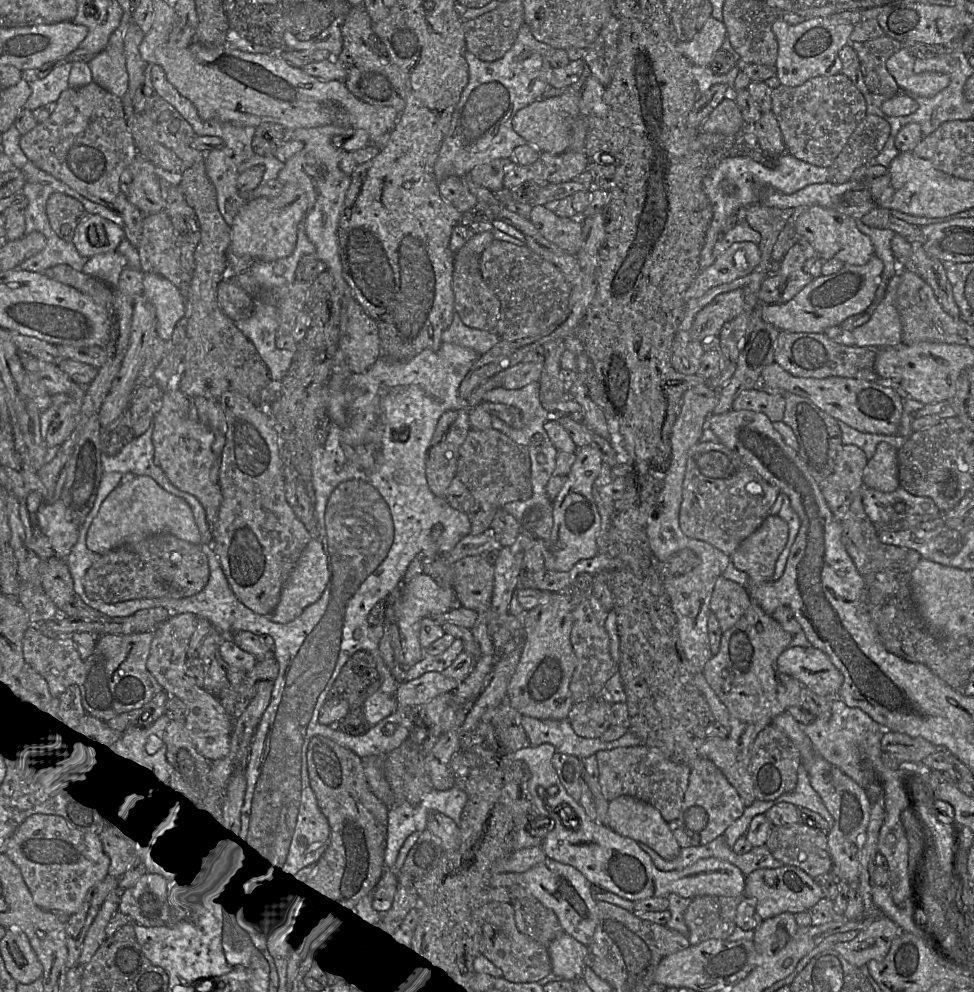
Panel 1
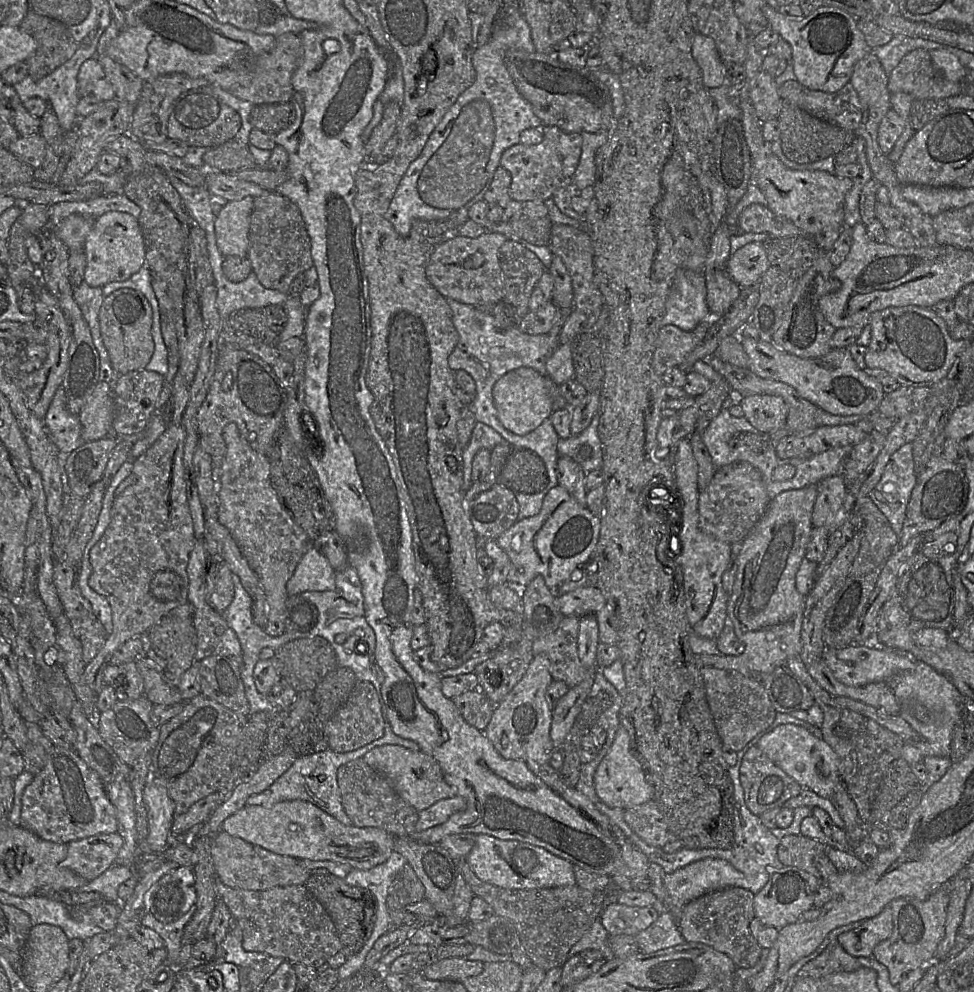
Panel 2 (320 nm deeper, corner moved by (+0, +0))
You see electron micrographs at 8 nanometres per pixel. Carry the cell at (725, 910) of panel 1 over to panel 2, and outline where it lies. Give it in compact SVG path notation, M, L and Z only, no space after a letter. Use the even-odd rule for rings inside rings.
M729 887L707 893L685 904L678 918L678 929L686 942L706 944L726 954L736 967L754 966L762 953L749 930L755 917L753 908L754 894L742 887Z

